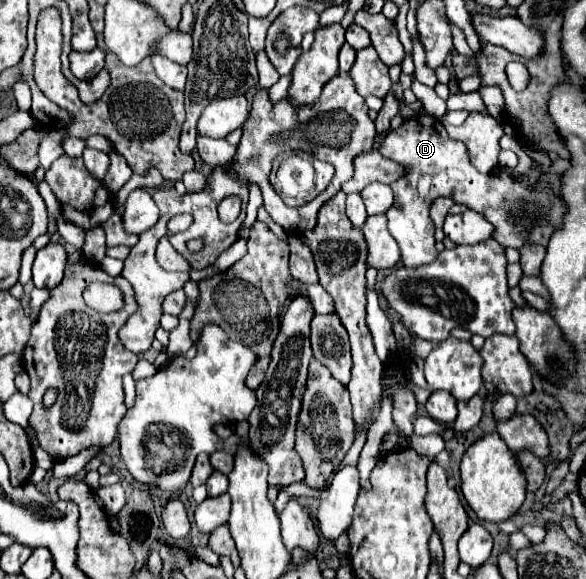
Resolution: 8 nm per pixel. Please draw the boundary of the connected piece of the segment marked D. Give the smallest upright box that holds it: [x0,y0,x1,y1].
[378,115,566,267]

